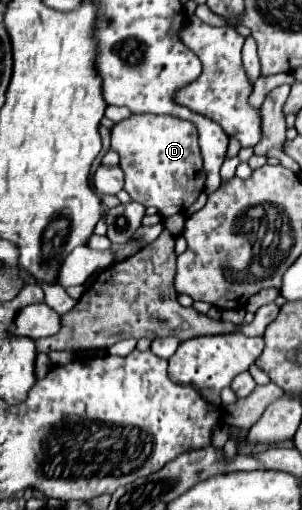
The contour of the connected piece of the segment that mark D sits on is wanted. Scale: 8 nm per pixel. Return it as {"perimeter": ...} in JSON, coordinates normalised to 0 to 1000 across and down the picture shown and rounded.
{"perimeter":[[[444,224],[371,251],[371,290],[397,302],[417,357],[411,373],[444,396],[523,408],[530,424],[609,416],[649,396],[682,361],[656,255],[636,239],[576,227]]]}

